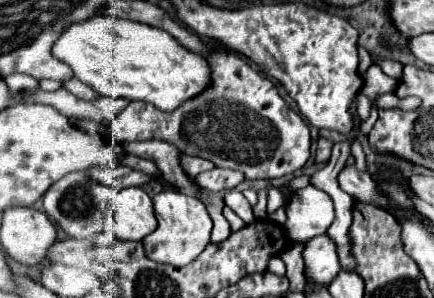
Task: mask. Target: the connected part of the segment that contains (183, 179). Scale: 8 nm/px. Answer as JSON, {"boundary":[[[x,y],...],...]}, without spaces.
{"boundary":[[[148,139],[148,141],[122,143],[122,147],[126,149],[126,153],[132,153],[132,155],[154,161],[166,181],[180,187],[182,193],[196,197],[196,187],[194,187],[192,179],[178,167],[180,151],[174,145],[170,145],[166,141],[160,141],[160,139]]]}

